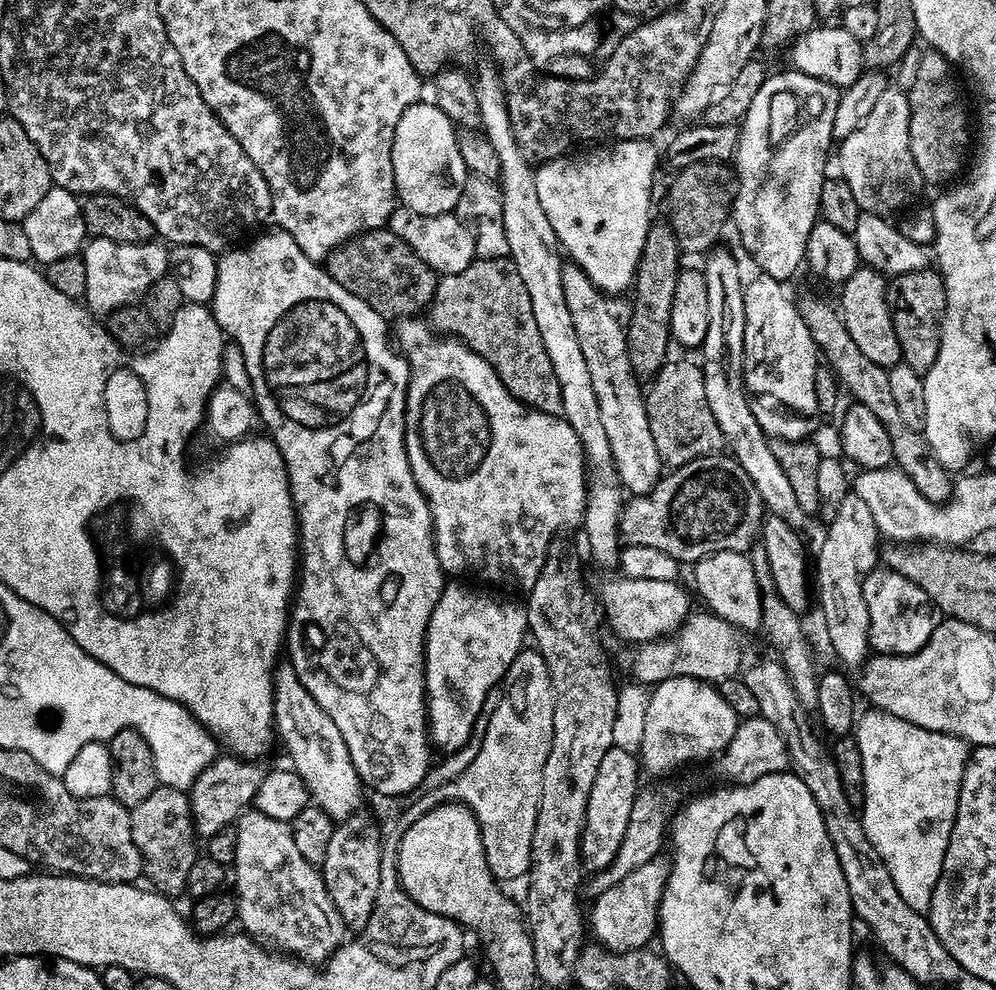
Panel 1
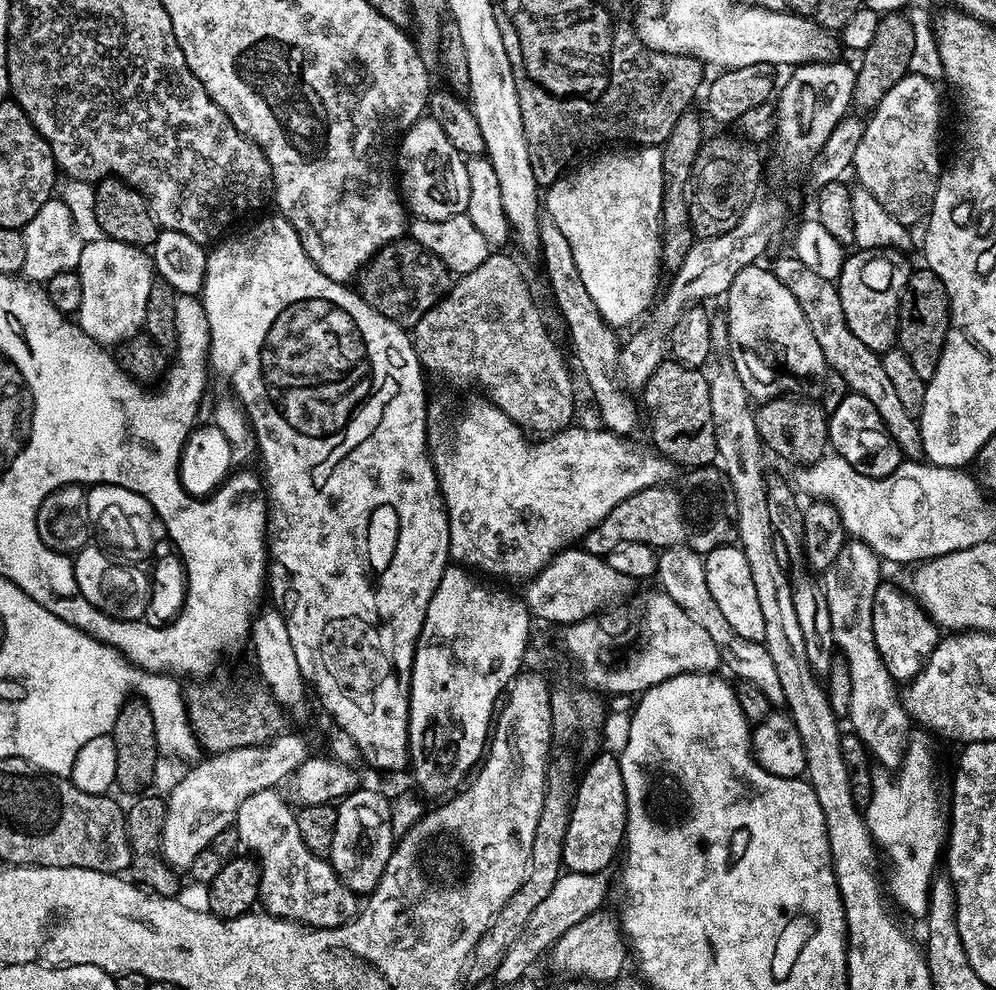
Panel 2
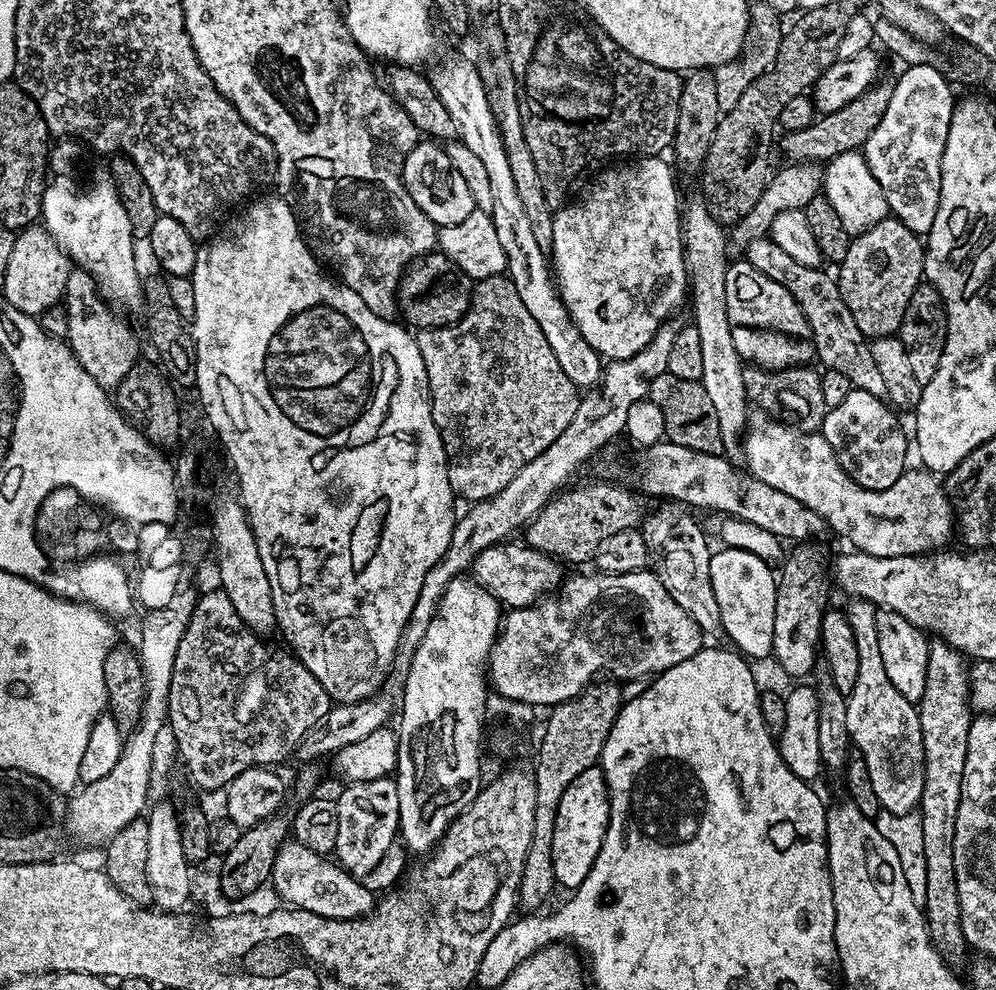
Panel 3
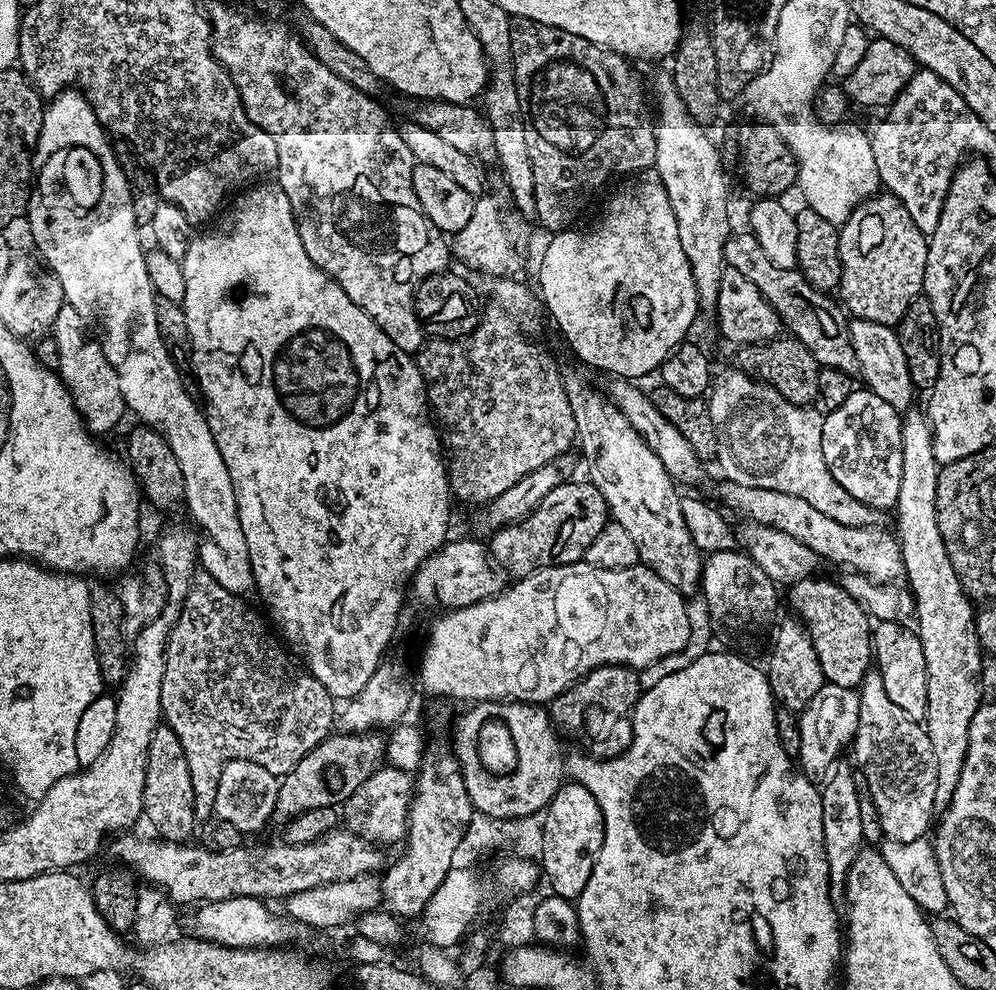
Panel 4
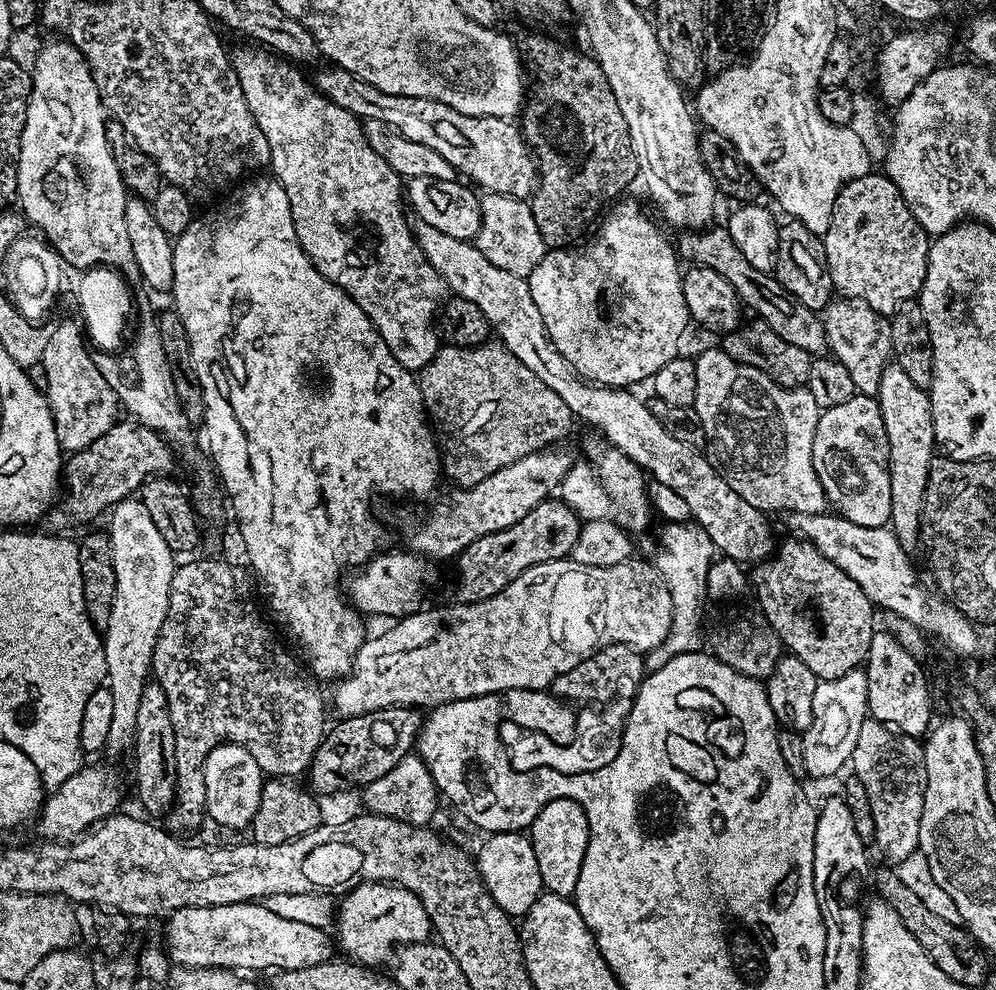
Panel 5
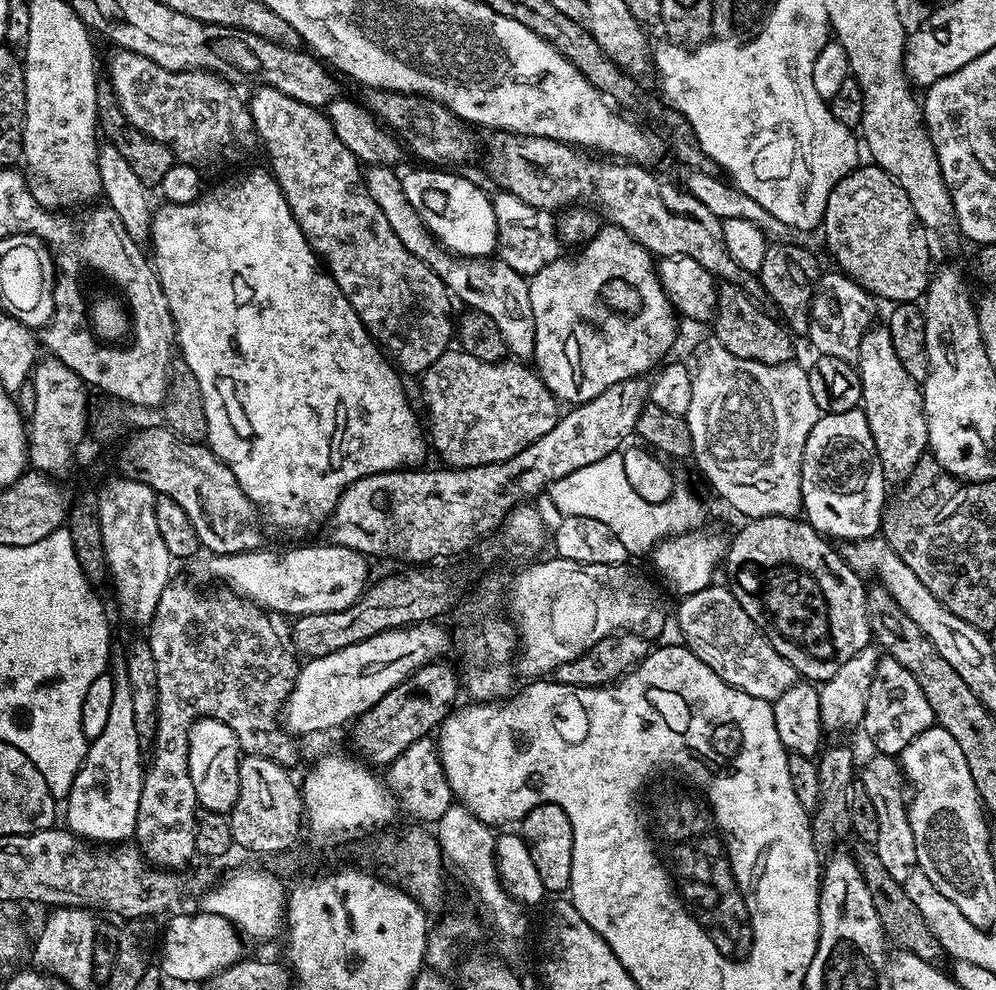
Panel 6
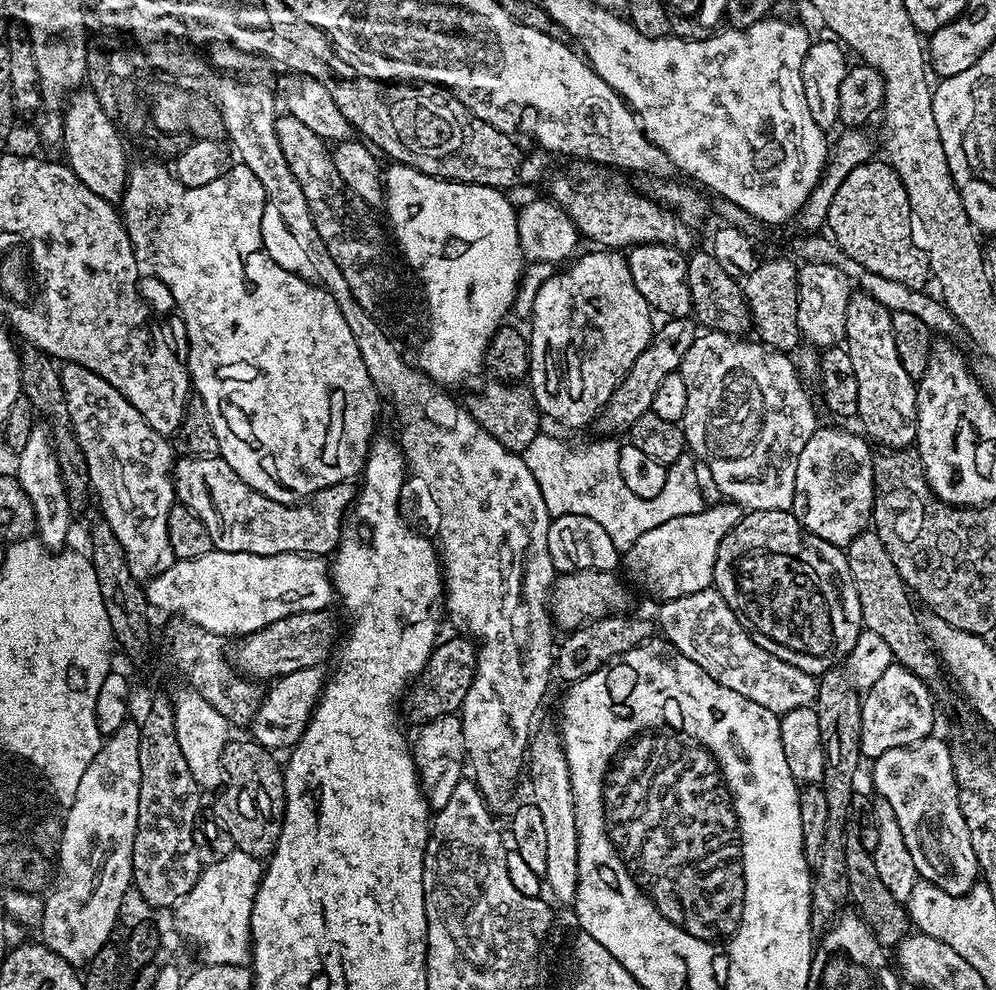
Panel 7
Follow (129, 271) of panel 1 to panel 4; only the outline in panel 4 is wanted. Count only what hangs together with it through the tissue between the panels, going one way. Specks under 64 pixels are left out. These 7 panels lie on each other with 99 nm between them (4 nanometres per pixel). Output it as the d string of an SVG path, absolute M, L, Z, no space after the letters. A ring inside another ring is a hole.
M66 302L59 308L58 318L52 327L52 338L58 342L59 366L58 375L66 384L81 416L84 417L85 427L95 435L116 427L127 408L118 387L118 376L112 364L105 356L103 347L96 341L82 344L79 347L72 342L72 336L78 332L80 317L72 306Z

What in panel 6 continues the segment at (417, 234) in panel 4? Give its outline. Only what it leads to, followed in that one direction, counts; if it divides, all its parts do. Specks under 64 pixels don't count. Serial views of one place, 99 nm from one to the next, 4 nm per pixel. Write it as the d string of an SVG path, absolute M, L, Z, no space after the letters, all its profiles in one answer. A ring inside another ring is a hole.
M260 86L255 91L252 100L250 96L252 127L256 129L262 148L264 144L272 159L270 171L279 182L292 217L298 222L308 245L326 265L328 275L340 287L350 306L354 306L368 335L391 357L395 367L415 374L424 373L449 350L454 340L454 300L448 288L426 262L408 253L402 246L385 214L367 190L361 161L336 137L327 115L319 108L312 108L282 94L282 90Z

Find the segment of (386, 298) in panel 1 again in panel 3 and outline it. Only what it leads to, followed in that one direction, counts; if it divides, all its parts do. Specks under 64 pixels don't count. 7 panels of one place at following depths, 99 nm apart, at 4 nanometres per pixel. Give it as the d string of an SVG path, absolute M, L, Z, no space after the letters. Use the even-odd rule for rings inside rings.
M433 250L404 269L398 285L399 315L404 315L403 319L416 330L456 325L468 310L473 285L473 281L460 271L460 267L450 257Z

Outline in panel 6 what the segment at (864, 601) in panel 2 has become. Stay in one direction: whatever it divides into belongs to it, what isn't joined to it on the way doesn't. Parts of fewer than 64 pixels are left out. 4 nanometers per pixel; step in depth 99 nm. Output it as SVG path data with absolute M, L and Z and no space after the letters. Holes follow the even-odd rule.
M883 754L873 755L873 760L864 768L864 773L859 773L859 783L864 785L866 794L870 794L870 802L874 802L874 814L878 814L878 838L874 845L882 866L886 866L886 874L890 878L903 882L916 868L916 851L914 850L914 833L908 825L908 806L906 803L906 777L897 761L893 757Z

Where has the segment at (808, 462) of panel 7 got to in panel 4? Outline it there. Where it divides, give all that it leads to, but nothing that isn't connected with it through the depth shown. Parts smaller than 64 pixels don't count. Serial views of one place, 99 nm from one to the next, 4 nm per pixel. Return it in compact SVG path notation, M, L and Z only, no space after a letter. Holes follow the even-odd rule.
M853 390L844 403L824 416L822 426L822 458L834 474L834 482L846 490L858 502L877 510L895 509L898 486L902 486L902 416L897 408L890 406L878 394L867 390Z

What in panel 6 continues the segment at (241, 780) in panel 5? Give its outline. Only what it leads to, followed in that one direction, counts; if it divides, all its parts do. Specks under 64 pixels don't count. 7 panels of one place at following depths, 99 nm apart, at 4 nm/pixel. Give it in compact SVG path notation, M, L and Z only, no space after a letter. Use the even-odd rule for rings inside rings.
M209 716L196 720L188 732L188 769L199 807L225 814L238 802L238 774L242 749L234 730Z

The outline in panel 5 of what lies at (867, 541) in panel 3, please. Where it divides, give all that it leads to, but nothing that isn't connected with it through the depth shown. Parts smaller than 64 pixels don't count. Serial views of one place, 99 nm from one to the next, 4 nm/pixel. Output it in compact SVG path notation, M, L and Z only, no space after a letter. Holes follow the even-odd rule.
M719 347L706 349L701 356L695 357L695 362L698 394L694 407L704 424L702 451L708 457L710 466L714 466L714 470L728 483L730 490L742 494L750 506L759 508L765 514L818 514L825 511L829 502L822 490L822 482L818 482L812 457L821 410L807 387L784 388L774 383L762 370L749 364L739 364Z

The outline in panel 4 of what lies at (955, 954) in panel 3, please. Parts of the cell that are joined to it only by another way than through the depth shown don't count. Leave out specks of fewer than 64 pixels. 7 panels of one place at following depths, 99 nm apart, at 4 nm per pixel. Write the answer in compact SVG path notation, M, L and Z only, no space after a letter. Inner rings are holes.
M923 411L903 413L902 426L902 486L894 515L894 535L900 542L904 576L912 599L916 601L915 631L926 654L926 714L922 721L928 729L930 746L938 766L936 808L944 810L952 800L961 767L968 749L968 727L980 709L980 639L976 637L974 604L960 584L958 574L946 554L942 534L938 530L936 491L941 465L934 458L932 423Z

